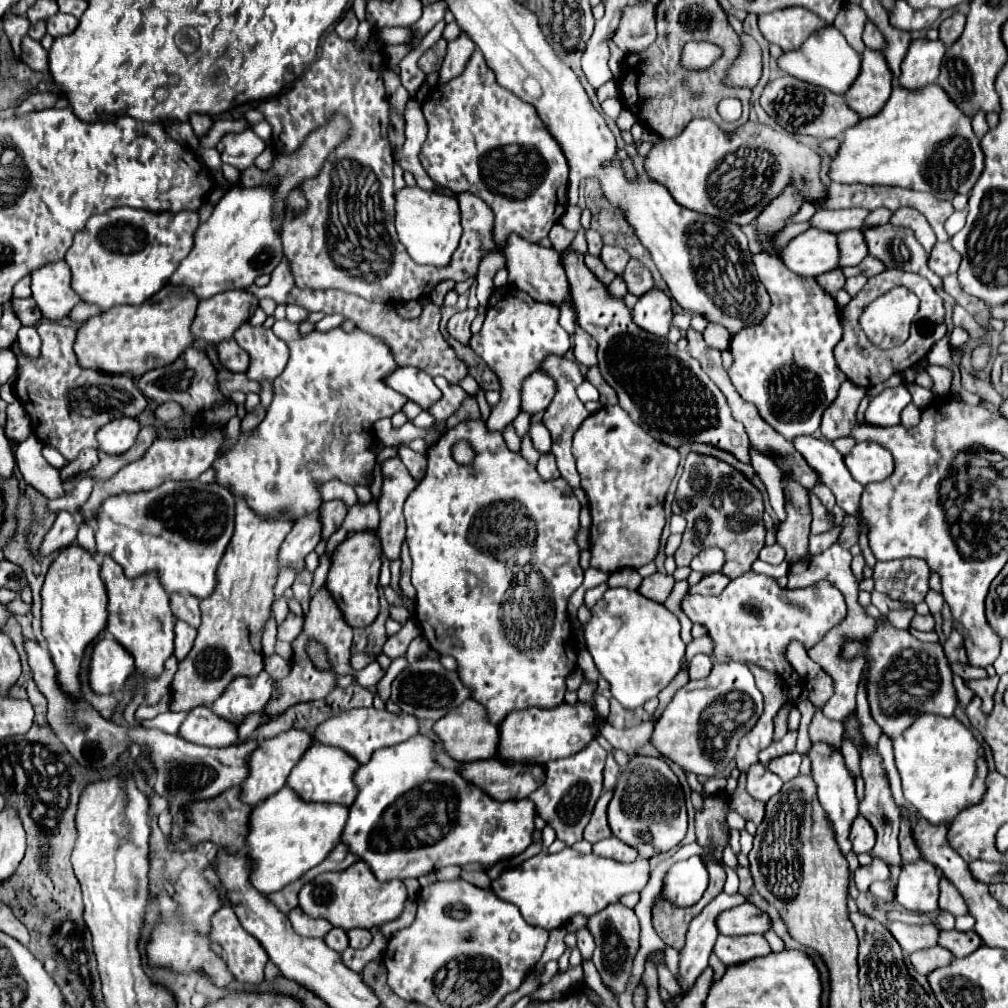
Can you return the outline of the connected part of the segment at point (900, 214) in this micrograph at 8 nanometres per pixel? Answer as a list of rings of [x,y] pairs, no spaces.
[[[904,207],[904,209],[898,209],[892,219],[890,219],[892,225],[900,225],[900,227],[908,227],[914,231],[918,243],[926,249],[926,253],[930,253],[932,245],[936,243],[934,239],[934,231],[930,231],[930,225],[926,223],[926,217],[910,207]]]

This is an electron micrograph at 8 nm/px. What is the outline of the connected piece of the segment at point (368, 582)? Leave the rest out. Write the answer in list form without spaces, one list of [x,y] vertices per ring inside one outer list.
[[[356,531],[352,533],[338,551],[334,551],[334,559],[326,577],[326,585],[334,595],[338,607],[344,613],[344,619],[352,627],[366,627],[370,625],[378,611],[378,575],[382,567],[382,545],[376,531]]]

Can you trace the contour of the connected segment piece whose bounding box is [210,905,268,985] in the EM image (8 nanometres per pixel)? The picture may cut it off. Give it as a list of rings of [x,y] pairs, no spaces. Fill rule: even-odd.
[[[224,905],[214,913],[212,919],[212,939],[224,949],[224,959],[230,965],[230,973],[250,985],[260,985],[264,981],[264,965],[268,953],[248,931],[242,929],[232,907]]]

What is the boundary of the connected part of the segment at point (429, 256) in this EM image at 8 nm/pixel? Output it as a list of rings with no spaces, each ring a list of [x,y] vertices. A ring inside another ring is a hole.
[[[418,185],[400,189],[396,193],[396,231],[414,263],[446,267],[462,237],[458,199],[424,191]]]

